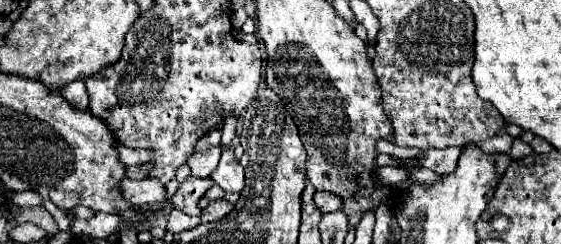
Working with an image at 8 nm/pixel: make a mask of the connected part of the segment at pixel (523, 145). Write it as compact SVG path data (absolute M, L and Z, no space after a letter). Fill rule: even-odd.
M519 136L519 138L515 138L513 148L511 148L509 154L511 154L511 158L525 158L525 156L533 154L533 148L527 142L523 142L523 138Z

